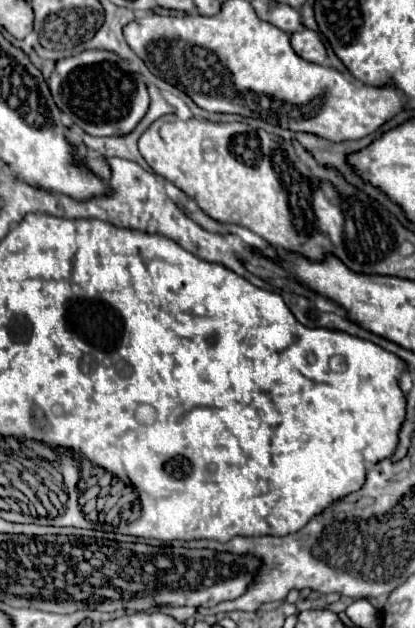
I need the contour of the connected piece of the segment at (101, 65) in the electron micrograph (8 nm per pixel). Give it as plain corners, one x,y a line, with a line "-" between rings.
85,50
59,60
49,76
49,88
61,112
91,136
125,136
139,124
149,108
143,78
131,72
127,62
117,54
107,50

